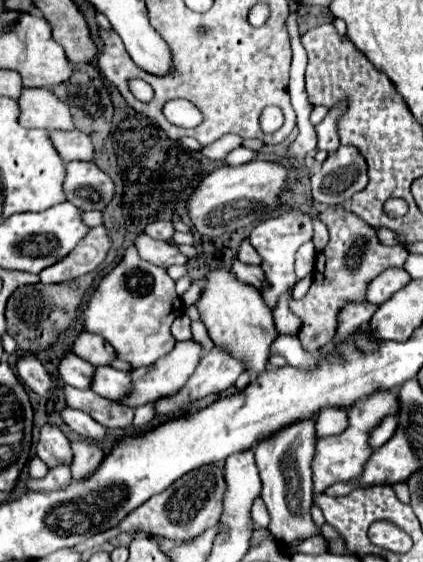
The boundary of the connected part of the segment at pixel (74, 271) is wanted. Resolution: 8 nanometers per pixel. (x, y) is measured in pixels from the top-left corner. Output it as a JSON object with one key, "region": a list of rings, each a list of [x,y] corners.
{"region":[[[94,227],[86,233],[86,237],[58,263],[40,271],[42,283],[64,283],[72,281],[92,269],[96,269],[110,249],[110,239],[104,227]]]}

